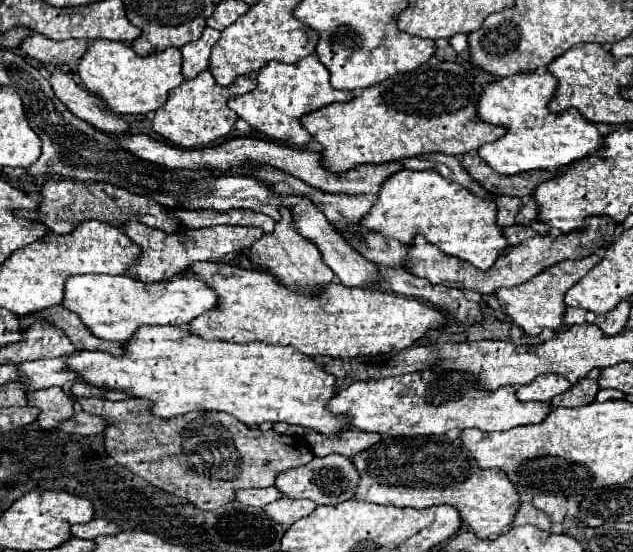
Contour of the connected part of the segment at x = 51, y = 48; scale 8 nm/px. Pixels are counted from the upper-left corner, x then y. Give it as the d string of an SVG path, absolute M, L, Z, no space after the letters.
M31 33L27 39L23 39L23 43L19 45L19 49L45 63L45 65L75 65L75 61L83 55L81 51L85 51L87 41L79 41L79 39L65 39L65 41L51 41L39 33Z

